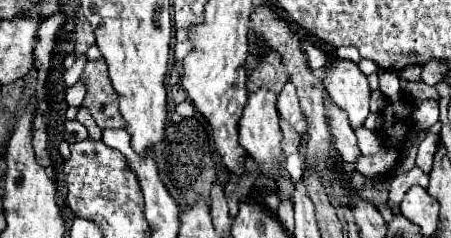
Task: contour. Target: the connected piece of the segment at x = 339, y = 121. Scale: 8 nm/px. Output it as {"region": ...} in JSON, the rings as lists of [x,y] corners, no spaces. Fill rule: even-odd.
{"region":[[[325,100],[325,108],[327,108],[327,120],[331,126],[335,148],[339,152],[341,160],[345,164],[353,166],[357,162],[357,158],[361,156],[361,150],[357,148],[357,138],[355,138],[351,124],[349,124],[349,118],[345,116],[345,112],[339,106],[329,104],[327,100]]]}

